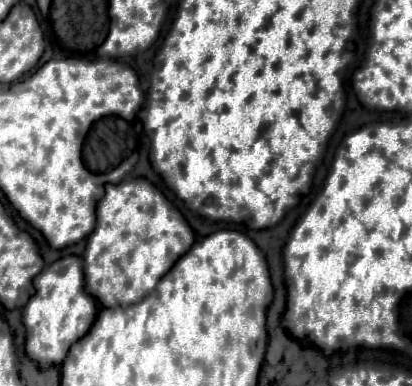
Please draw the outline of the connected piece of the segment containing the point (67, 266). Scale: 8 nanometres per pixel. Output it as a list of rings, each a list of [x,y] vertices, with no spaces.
[[[65,257],[49,265],[37,279],[33,279],[35,295],[27,301],[23,311],[25,335],[25,353],[41,369],[51,365],[61,365],[67,357],[69,347],[81,339],[97,317],[97,303],[83,289],[83,265],[79,257]]]

